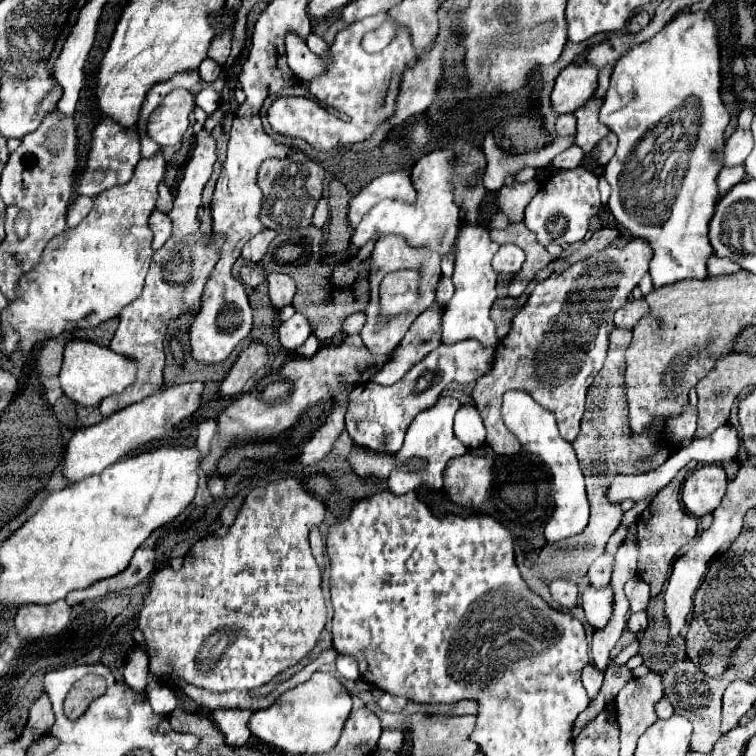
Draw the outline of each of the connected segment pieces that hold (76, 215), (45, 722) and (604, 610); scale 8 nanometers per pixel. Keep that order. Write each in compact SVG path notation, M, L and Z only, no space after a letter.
M79 196L73 204L71 204L71 208L69 208L69 212L67 212L67 226L77 226L87 214L89 214L89 210L91 210L91 206L93 206L93 198L91 196Z
M43 694L41 698L37 698L29 710L29 722L27 722L27 728L25 728L25 740L31 740L33 732L39 732L41 736L47 734L53 726L55 718L51 714L51 702L49 702L49 696Z
M587 584L581 592L581 606L585 612L585 620L593 630L603 630L613 612L613 586L593 586Z

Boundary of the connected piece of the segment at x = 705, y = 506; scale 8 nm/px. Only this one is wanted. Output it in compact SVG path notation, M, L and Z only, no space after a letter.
M707 464L689 474L687 482L683 484L681 498L685 508L693 516L701 518L703 514L713 512L721 504L725 488L727 488L725 470L717 464Z

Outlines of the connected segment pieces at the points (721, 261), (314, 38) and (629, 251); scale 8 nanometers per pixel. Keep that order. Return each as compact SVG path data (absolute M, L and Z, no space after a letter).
M711 256L711 258L709 258L709 274L711 274L711 276L735 274L737 270L739 270L739 264L731 262L729 258L719 258L719 256Z
M309 34L307 46L309 46L317 56L321 56L321 54L325 56L325 52L329 52L329 50L327 50L327 48L329 48L329 46L327 46L327 42L325 42L323 38L319 38L317 34Z
M637 238L625 248L607 246L533 288L527 304L515 314L509 334L497 344L491 370L477 378L471 392L487 428L487 444L497 454L513 456L521 448L501 418L501 400L507 390L529 392L537 404L555 414L567 442L577 438L587 388L607 358L609 332L615 328L613 314L627 304L633 288L647 274L649 260L649 244Z

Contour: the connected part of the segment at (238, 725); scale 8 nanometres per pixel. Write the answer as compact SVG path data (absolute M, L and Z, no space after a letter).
M217 708L213 710L213 720L219 726L219 730L225 736L225 742L229 746L243 746L251 732L247 728L247 720L249 720L251 712L249 710L241 710L241 708Z

